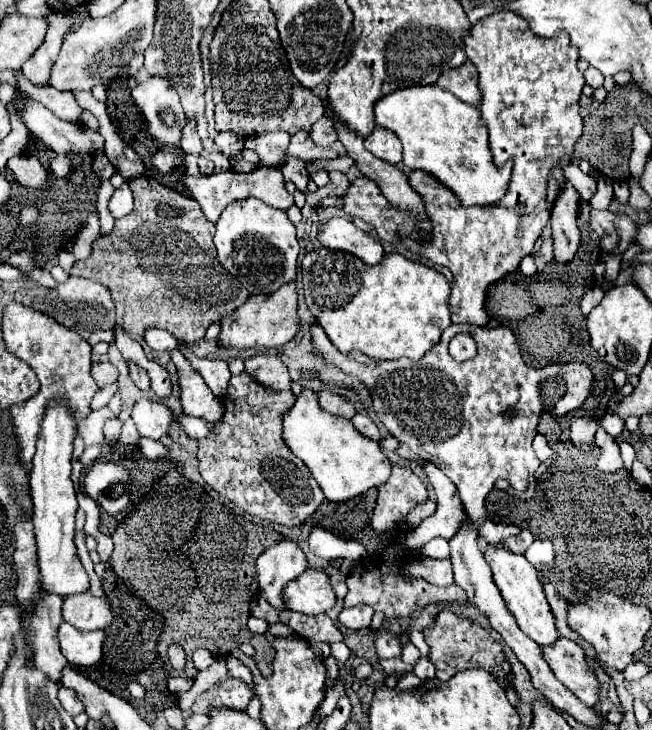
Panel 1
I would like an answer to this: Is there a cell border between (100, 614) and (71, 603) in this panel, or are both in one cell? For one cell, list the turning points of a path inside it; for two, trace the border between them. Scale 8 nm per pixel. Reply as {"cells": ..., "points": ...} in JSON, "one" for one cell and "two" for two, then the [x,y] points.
{"cells":"one","points":[[96,608]]}

